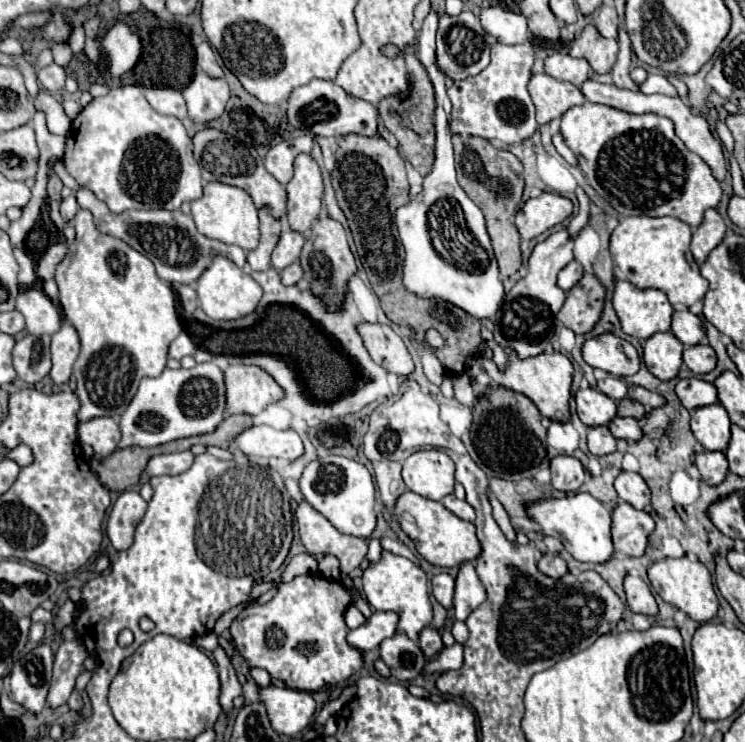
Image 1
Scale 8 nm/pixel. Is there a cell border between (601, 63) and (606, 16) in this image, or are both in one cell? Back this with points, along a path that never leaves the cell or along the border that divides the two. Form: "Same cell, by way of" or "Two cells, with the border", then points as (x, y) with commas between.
Two cells, with the border (593, 23), (597, 27), (597, 30), (599, 31), (599, 34), (601, 34), (601, 36), (604, 36), (608, 39), (618, 39)

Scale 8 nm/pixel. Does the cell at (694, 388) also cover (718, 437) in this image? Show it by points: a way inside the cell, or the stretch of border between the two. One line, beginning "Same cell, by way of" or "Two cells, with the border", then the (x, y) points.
Two cells, with the border (690, 411), (693, 411), (695, 408), (698, 408), (699, 406), (708, 406), (709, 404), (718, 403)

